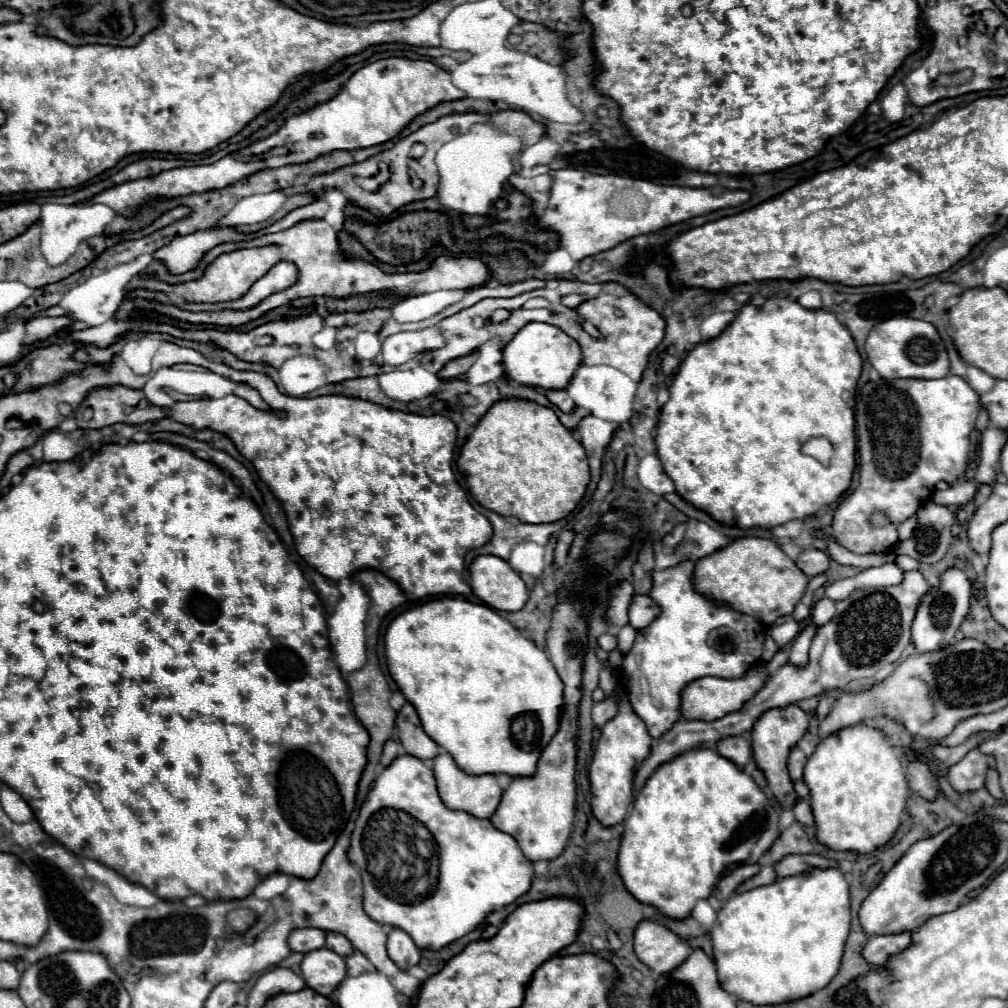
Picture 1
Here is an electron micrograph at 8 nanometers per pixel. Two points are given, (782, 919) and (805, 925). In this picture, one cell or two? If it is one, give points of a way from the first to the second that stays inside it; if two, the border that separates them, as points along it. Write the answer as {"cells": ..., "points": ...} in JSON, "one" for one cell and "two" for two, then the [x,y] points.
{"cells":"one","points":[[786,943]]}

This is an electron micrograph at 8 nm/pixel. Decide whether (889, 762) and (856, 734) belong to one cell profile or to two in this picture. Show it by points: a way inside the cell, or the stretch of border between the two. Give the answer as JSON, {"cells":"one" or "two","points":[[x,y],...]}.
{"cells":"one","points":[[874,748]]}

